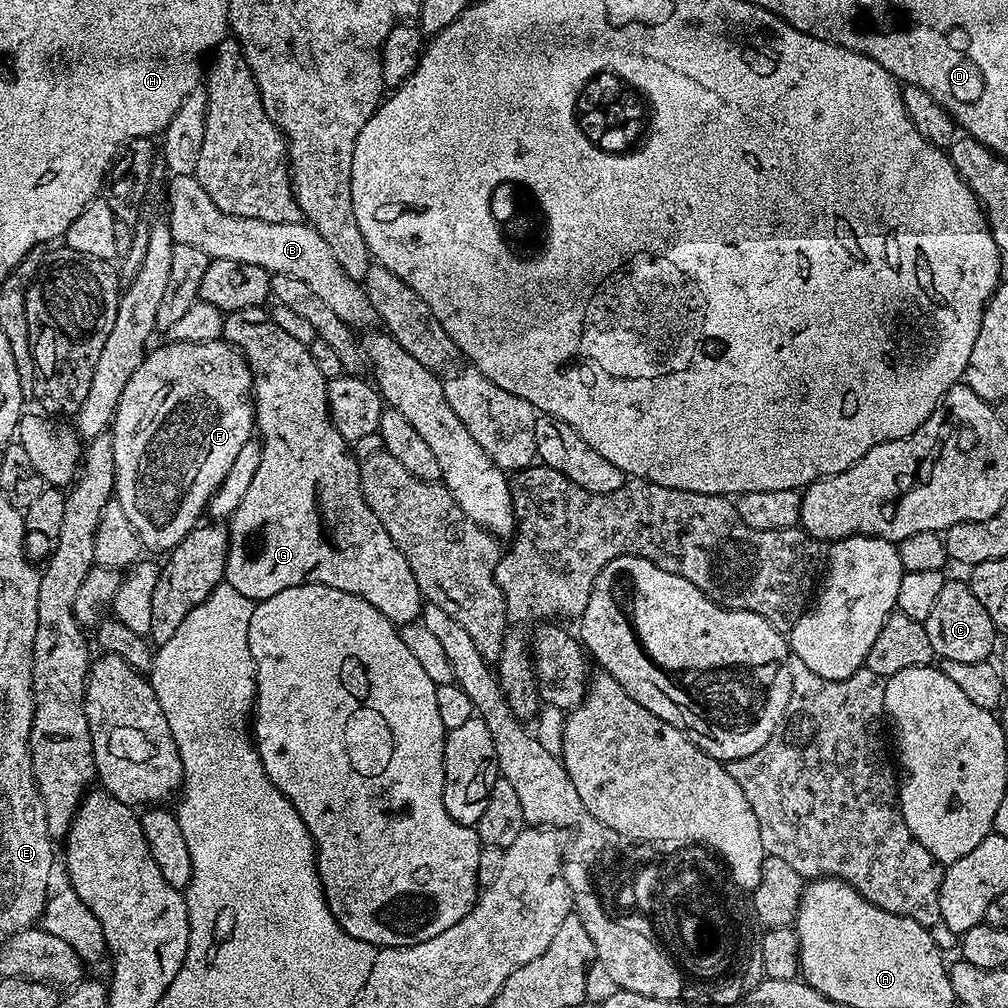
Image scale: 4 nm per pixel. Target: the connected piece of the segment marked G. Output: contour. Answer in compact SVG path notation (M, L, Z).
M263 307L243 308L237 312L230 312L224 318L223 339L227 343L237 347L244 353L249 364L252 365L254 376L254 396L258 401L258 415L256 418L255 431L262 441L262 462L258 464L258 471L250 482L250 490L246 490L246 498L238 506L238 510L230 518L230 543L228 546L228 569L224 571L224 579L238 594L246 594L253 602L259 602L266 598L274 598L274 594L282 594L290 586L302 586L303 584L321 584L322 586L334 586L334 590L346 590L346 594L360 596L370 606L374 606L392 624L403 626L417 623L422 616L422 593L418 582L414 578L414 570L410 570L410 562L398 550L398 546L390 538L390 534L382 526L378 514L366 502L362 482L360 481L361 461L353 455L353 449L349 441L342 438L342 434L336 429L332 421L332 411L328 408L328 381L325 380L322 370L318 370L314 358L310 354L307 344L298 342L298 338L286 334L282 326L278 326L272 320L271 315Z

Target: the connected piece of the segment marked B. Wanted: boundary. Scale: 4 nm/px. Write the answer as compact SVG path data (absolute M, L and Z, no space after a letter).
M173 175L166 184L166 204L167 200L169 212L166 222L175 243L195 246L202 251L202 254L206 254L209 260L230 258L230 262L250 262L252 266L262 266L269 274L293 276L298 278L298 282L306 282L306 286L310 286L310 290L314 290L314 294L318 294L318 298L322 298L322 302L326 302L326 306L330 306L330 310L334 310L334 314L338 314L338 318L342 318L347 324L359 326L359 324L377 323L375 308L371 305L363 283L350 278L350 274L346 274L346 270L342 270L342 266L338 262L334 250L326 242L326 238L322 238L322 234L318 234L318 230L314 230L311 224L307 222L299 224L262 222L258 218L242 218L226 214L222 210L218 210L218 206L214 206L210 194L206 194L206 190L202 190L195 175Z

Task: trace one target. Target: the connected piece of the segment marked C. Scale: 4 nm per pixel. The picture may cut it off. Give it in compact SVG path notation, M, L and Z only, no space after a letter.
M945 579L942 591L934 602L928 617L923 620L930 646L937 657L954 662L984 662L992 652L992 643L998 639L996 628L986 614L986 606L974 598L971 583L960 580Z

